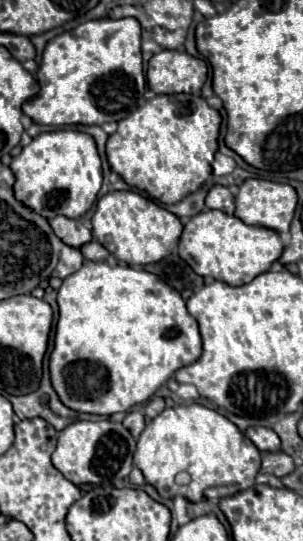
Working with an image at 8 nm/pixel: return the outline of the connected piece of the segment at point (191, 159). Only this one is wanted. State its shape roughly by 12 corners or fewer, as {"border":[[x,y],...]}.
{"border":[[162,94],[106,154],[128,186],[180,202],[212,174],[222,116]]}

